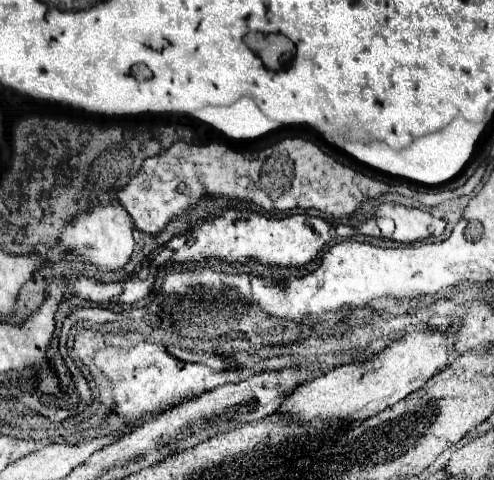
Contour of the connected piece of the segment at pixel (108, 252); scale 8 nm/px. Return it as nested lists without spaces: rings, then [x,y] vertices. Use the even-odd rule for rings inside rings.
[[[108,204],[108,206],[94,206],[86,212],[78,212],[62,230],[62,242],[58,242],[52,248],[52,262],[64,252],[74,250],[82,254],[88,262],[96,264],[102,270],[122,270],[132,254],[134,238],[132,238],[132,218],[120,204]]]

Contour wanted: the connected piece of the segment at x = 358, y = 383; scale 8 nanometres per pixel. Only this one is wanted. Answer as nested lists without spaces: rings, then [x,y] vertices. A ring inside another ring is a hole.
[[[452,324],[446,330],[414,330],[402,338],[388,344],[384,350],[372,358],[344,364],[328,374],[322,374],[306,384],[302,384],[290,398],[284,400],[280,410],[296,414],[300,422],[310,422],[312,418],[346,418],[364,420],[382,410],[394,406],[414,390],[422,388],[434,374],[438,374],[452,354],[452,342],[460,326]]]

